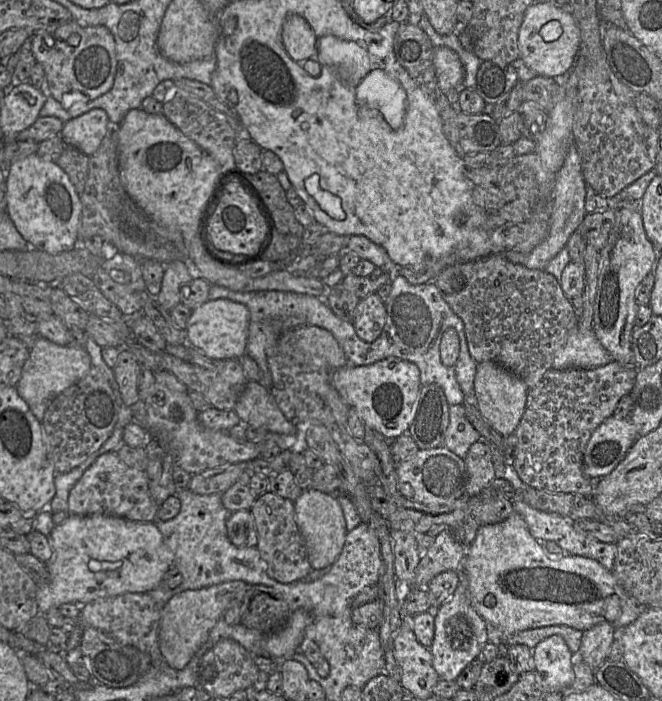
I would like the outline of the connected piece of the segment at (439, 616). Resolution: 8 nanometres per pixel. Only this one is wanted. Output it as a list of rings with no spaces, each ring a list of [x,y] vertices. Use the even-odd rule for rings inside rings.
[[[463,566],[458,569],[457,575],[459,582],[452,597],[439,608],[433,609],[435,633],[430,651],[433,656],[433,668],[440,680],[444,681],[455,681],[489,641],[489,626],[471,603],[468,576]]]

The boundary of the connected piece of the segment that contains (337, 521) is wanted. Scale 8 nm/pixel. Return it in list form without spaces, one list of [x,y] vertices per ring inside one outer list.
[[[308,488],[294,501],[295,520],[304,539],[312,570],[331,567],[340,555],[347,534],[343,511],[336,498]]]

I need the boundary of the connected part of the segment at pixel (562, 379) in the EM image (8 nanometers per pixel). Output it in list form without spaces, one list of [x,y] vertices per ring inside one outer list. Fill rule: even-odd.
[[[612,361],[604,366],[591,369],[567,368],[547,370],[540,382],[528,390],[525,411],[514,432],[517,445],[511,457],[519,478],[528,486],[550,493],[581,494],[592,498],[595,480],[584,475],[583,455],[587,443],[596,428],[608,417],[625,395],[630,394],[635,384],[637,367]]]

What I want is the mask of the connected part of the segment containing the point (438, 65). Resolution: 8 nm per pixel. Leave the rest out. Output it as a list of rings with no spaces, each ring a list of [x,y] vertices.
[[[434,47],[433,63],[441,92],[460,87],[465,71],[458,54],[449,47]]]

